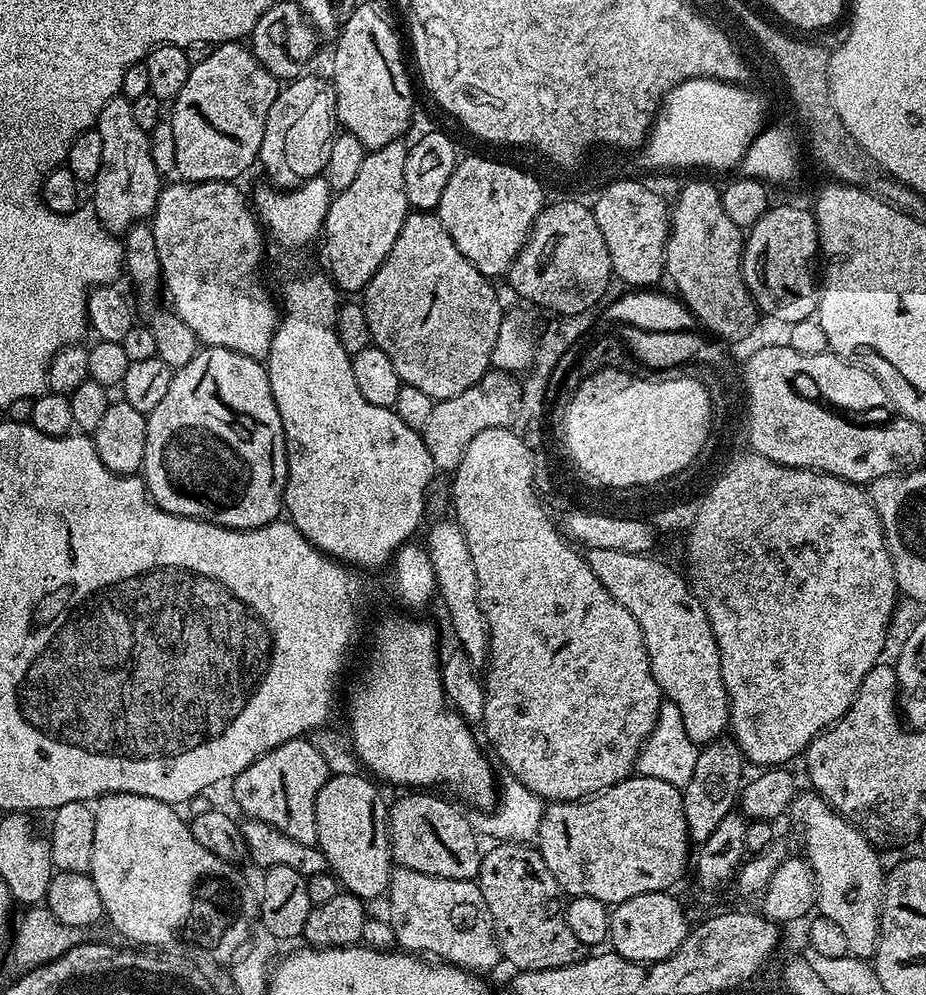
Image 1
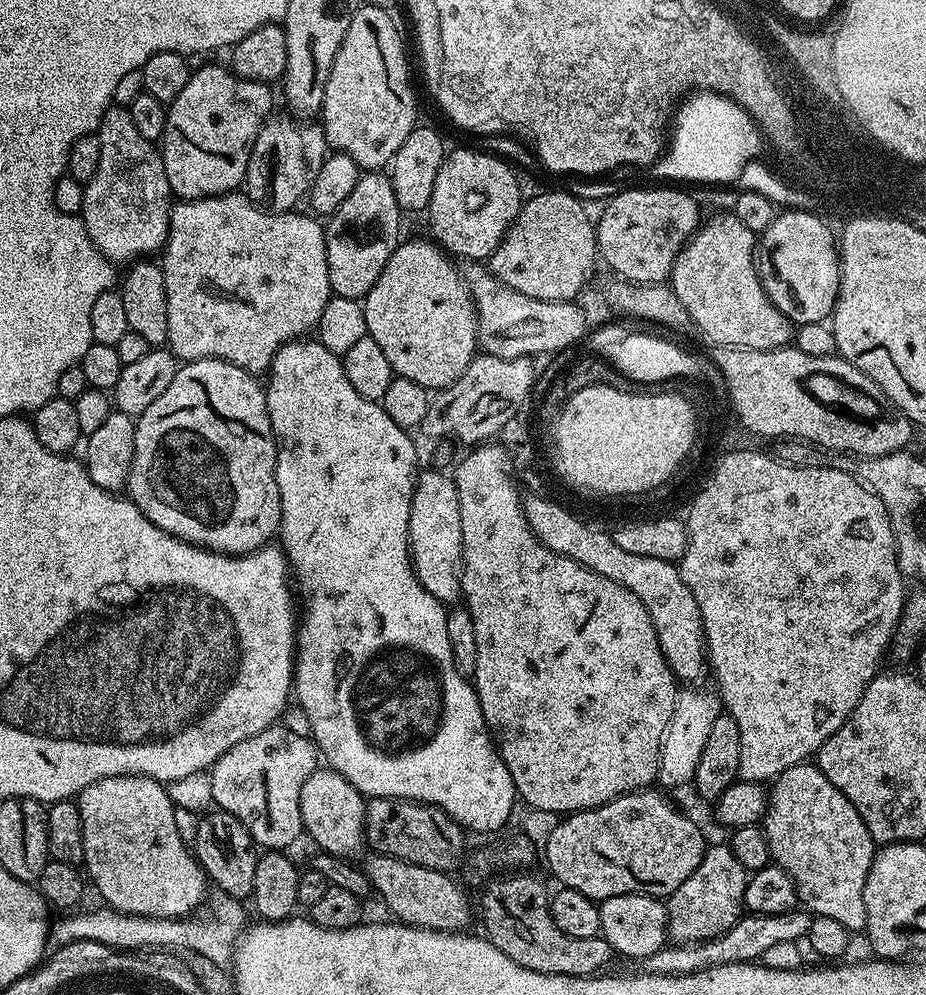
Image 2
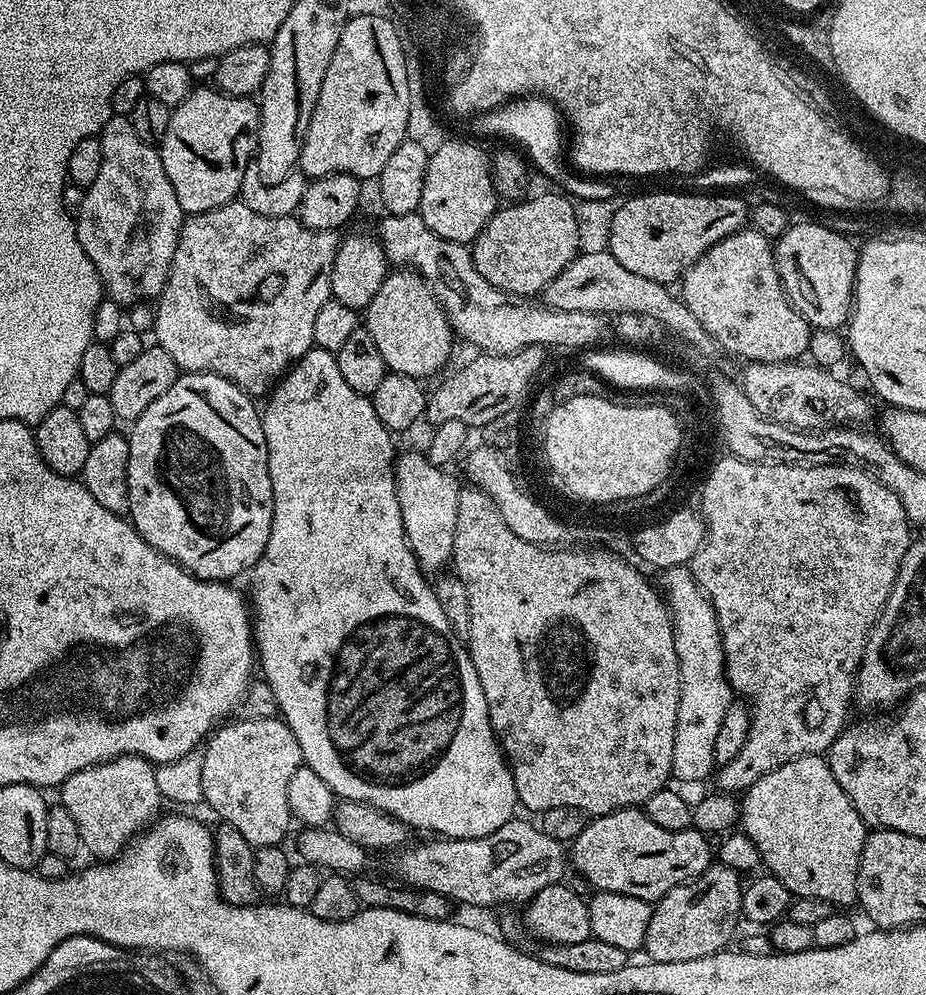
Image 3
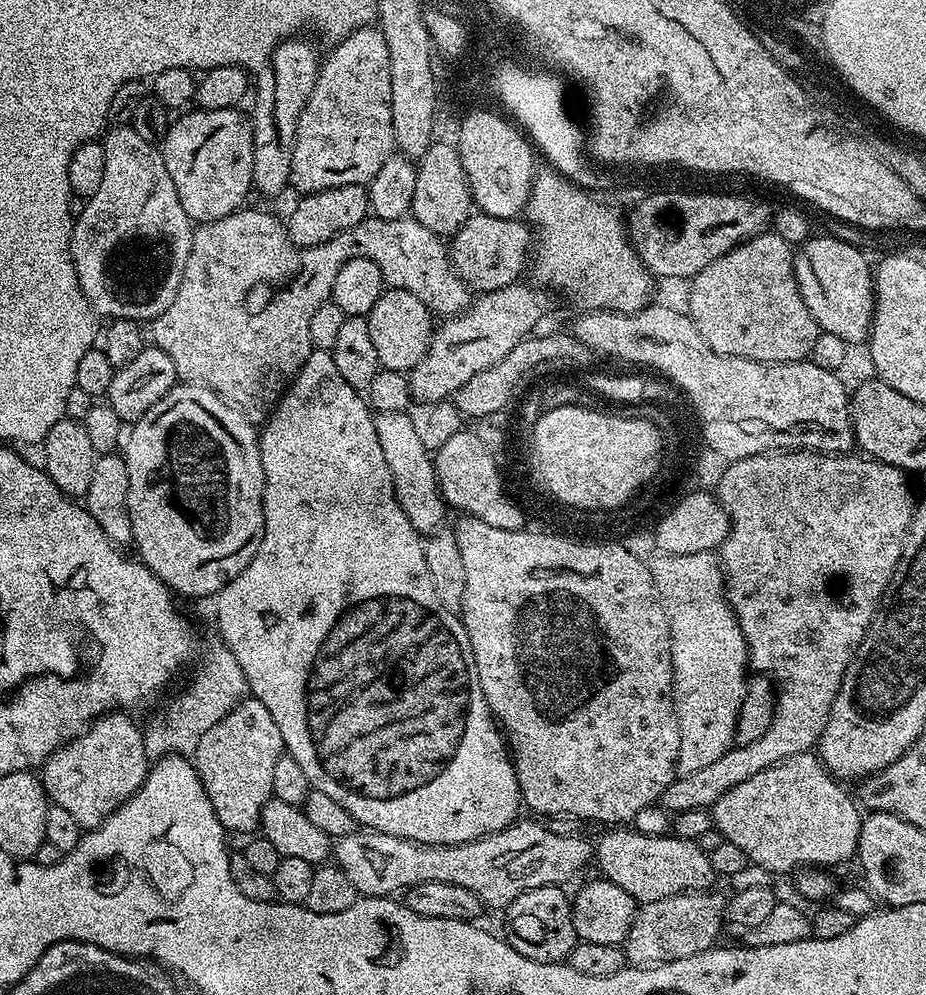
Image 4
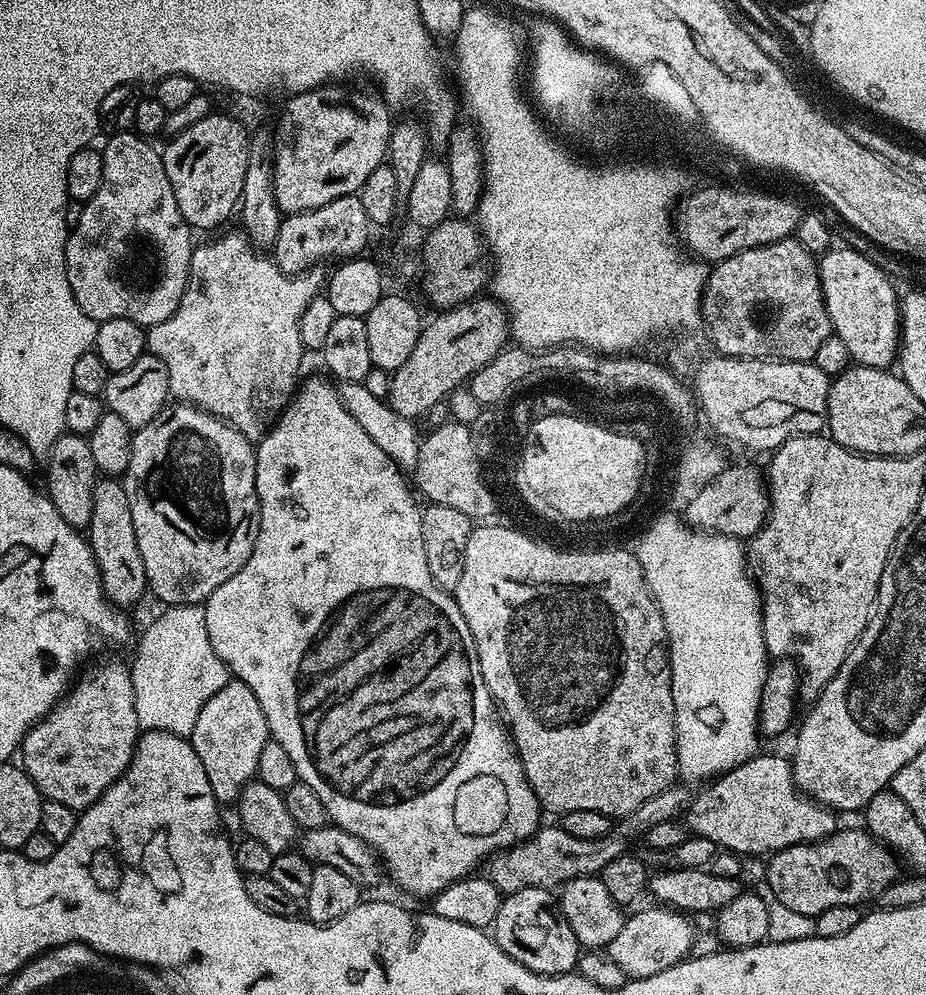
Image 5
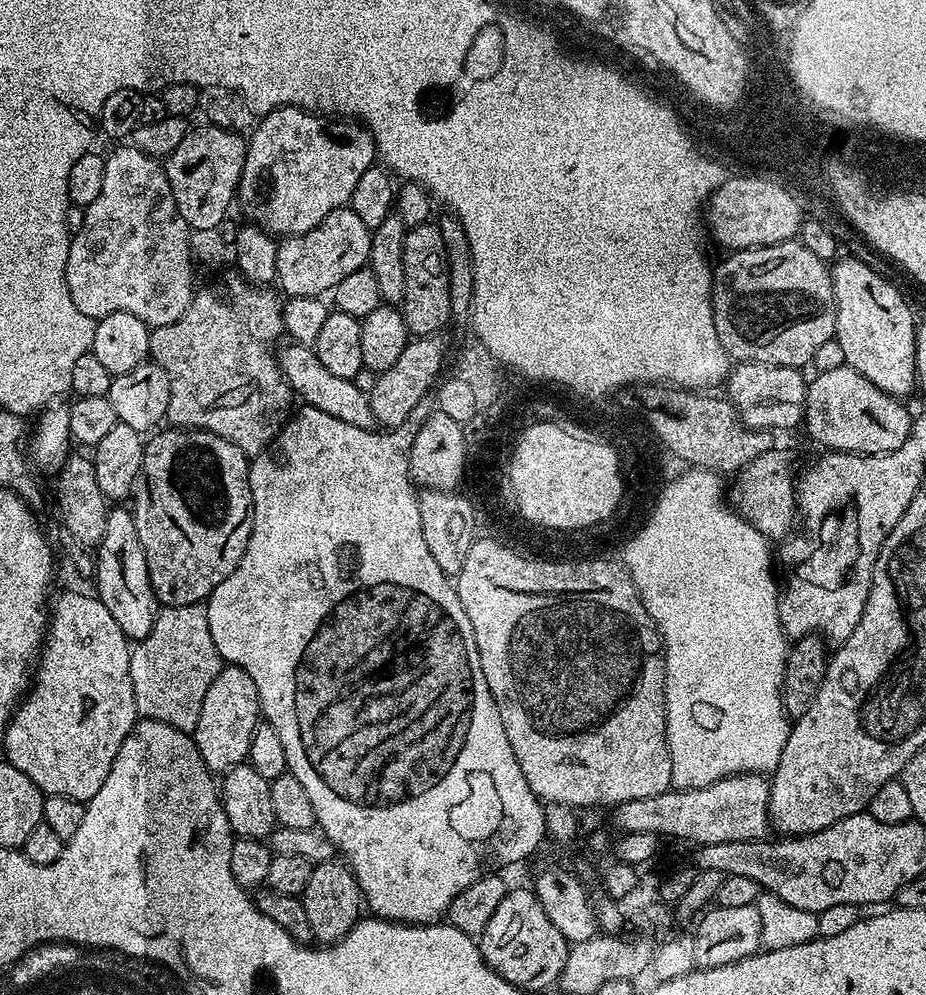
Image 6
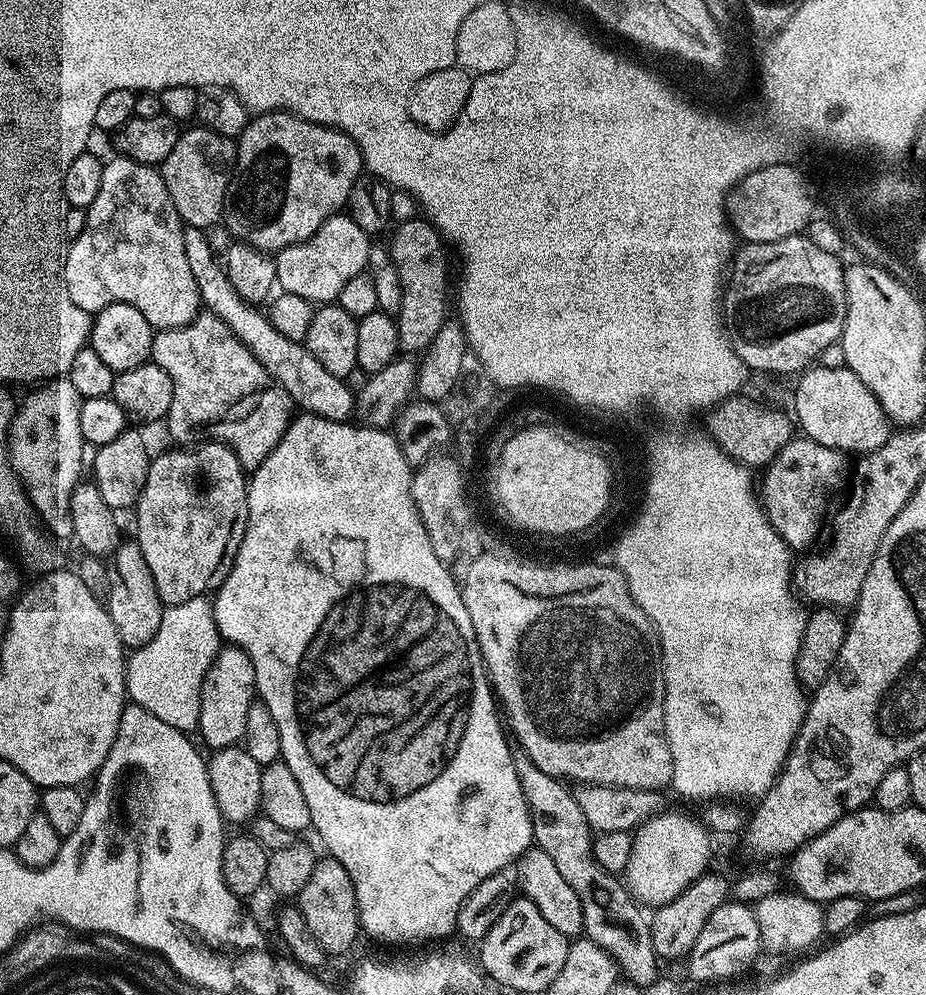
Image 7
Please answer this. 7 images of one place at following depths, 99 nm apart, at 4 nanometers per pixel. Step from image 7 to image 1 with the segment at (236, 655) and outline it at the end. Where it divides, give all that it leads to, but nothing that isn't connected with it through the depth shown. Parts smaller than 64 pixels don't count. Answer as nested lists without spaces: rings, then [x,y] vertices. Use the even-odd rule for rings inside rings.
[[[297,738],[262,754],[236,775],[230,788],[245,817],[268,824],[286,834],[286,838],[294,838],[294,842],[316,844],[318,822],[314,822],[314,802],[329,775],[322,754],[312,745],[311,739]]]

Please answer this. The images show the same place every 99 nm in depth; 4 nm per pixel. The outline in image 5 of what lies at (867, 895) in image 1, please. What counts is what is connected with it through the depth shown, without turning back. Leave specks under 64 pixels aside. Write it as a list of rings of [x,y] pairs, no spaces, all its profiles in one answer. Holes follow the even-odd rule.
[[[751,756],[745,764],[732,768],[722,776],[717,776],[700,793],[691,797],[686,809],[686,827],[693,836],[708,838],[717,849],[735,852],[741,857],[763,856],[768,858],[773,853],[795,844],[812,844],[824,840],[838,828],[837,813],[824,807],[811,796],[805,796],[797,788],[792,777],[792,765],[780,756]]]

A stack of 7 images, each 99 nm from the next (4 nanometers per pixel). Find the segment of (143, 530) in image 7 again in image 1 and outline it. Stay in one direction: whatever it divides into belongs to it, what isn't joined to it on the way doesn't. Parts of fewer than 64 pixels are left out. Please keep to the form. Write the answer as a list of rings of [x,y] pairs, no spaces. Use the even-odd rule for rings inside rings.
[[[201,347],[196,356],[190,358],[190,362],[186,362],[181,368],[173,371],[170,390],[166,390],[162,402],[158,402],[158,406],[154,406],[154,410],[147,413],[147,418],[146,454],[144,455],[142,479],[144,485],[148,487],[148,495],[162,511],[175,516],[190,516],[194,520],[204,520],[207,524],[217,524],[223,528],[237,528],[238,530],[261,528],[281,519],[284,507],[284,487],[288,477],[288,455],[282,430],[282,418],[278,414],[278,406],[274,402],[274,394],[270,390],[268,370],[257,357],[238,354],[234,350],[225,348]]]

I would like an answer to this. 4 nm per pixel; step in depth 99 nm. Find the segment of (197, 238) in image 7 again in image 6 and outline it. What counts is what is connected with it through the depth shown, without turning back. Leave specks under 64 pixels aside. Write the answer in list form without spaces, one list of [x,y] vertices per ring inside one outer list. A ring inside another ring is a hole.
[[[285,343],[284,349],[279,349],[278,359],[280,369],[286,378],[286,382],[292,387],[293,393],[297,397],[304,399],[303,403],[310,408],[317,408],[326,414],[330,414],[340,421],[346,422],[349,426],[358,426],[359,428],[377,427],[376,419],[372,413],[372,407],[368,401],[368,393],[358,390],[352,380],[338,378],[318,362],[318,354],[315,347],[307,344]]]

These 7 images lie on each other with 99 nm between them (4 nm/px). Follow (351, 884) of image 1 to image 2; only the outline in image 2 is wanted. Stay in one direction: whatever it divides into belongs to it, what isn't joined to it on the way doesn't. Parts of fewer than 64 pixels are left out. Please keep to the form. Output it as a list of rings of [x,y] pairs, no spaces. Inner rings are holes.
[[[327,766],[317,767],[306,783],[302,785],[302,794],[298,798],[298,806],[302,810],[304,832],[317,845],[321,852],[329,852],[331,856],[356,858],[365,851],[366,837],[364,834],[364,805],[366,797],[363,792],[342,774]]]

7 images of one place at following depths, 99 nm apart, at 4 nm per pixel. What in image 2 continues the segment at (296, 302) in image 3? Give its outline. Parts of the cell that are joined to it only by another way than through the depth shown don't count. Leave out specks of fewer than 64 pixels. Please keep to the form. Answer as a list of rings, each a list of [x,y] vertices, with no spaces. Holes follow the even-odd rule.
[[[239,191],[223,192],[220,196],[207,196],[201,200],[180,200],[173,203],[168,223],[168,242],[162,249],[162,267],[165,276],[166,309],[169,318],[167,347],[181,361],[225,360],[253,374],[267,373],[278,350],[291,340],[307,337],[322,318],[322,310],[329,296],[333,295],[326,262],[325,225],[315,215],[303,216],[300,210],[291,212],[266,212],[256,207],[247,195]]]

